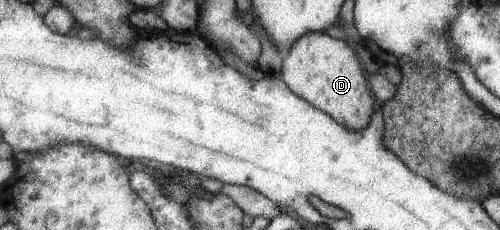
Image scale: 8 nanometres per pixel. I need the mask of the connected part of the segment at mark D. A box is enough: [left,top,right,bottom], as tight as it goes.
[280,32,372,131]

